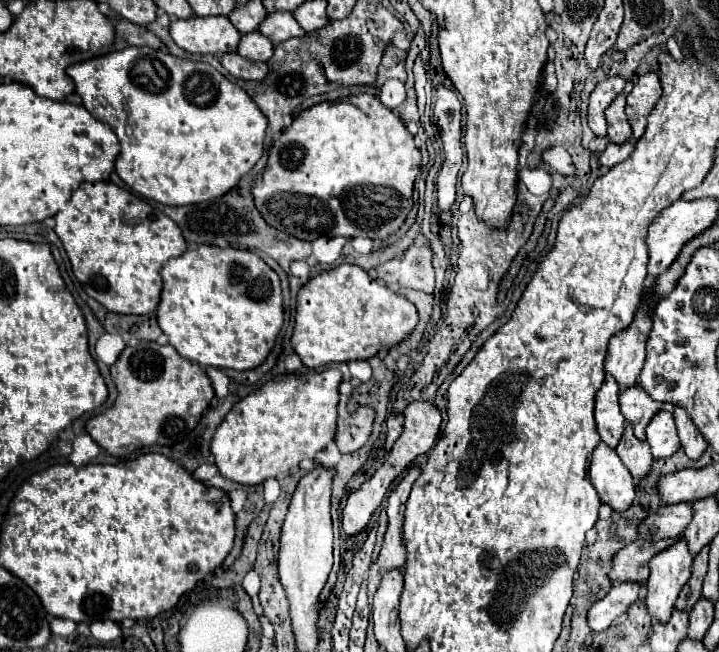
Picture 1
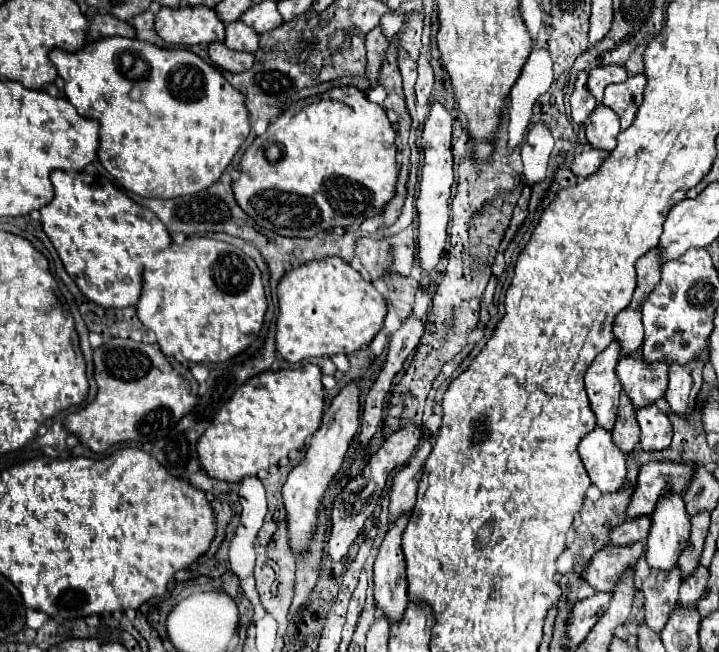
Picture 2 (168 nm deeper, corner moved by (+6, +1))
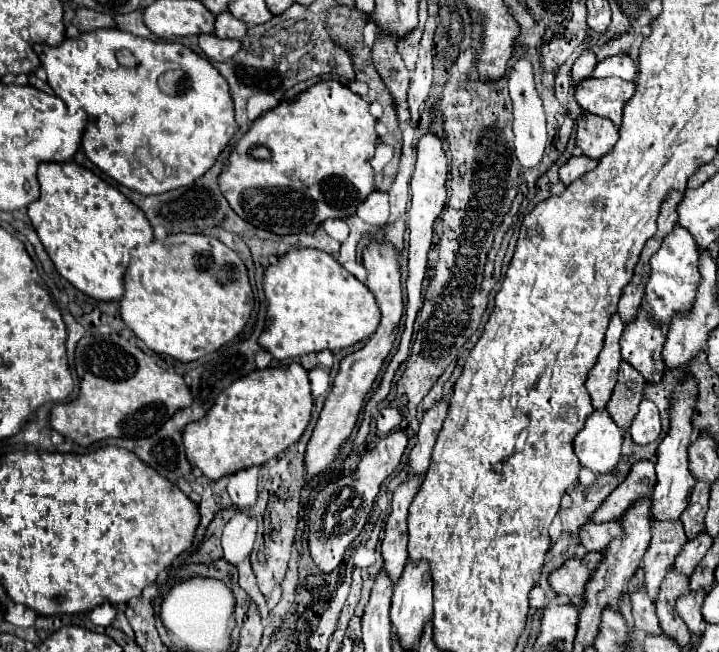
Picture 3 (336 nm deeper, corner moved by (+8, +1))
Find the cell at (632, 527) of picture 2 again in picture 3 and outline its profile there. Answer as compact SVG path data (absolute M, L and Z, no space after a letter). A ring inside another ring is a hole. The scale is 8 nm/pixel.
M619 521L609 523L587 523L581 527L581 543L587 551L603 551L613 539L623 535L623 525Z

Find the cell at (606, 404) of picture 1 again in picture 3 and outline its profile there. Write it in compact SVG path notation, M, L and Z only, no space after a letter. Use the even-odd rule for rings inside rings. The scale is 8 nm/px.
M613 315L607 335L605 335L605 345L599 353L599 359L595 363L595 367L589 371L587 377L587 391L591 395L591 403L597 411L605 409L613 387L617 383L617 367L621 363L621 355L619 355L619 339L623 335L623 323L619 319L619 315Z

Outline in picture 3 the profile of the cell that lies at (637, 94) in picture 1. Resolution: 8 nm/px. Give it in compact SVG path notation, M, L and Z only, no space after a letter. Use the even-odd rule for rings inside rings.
M617 77L609 79L587 79L575 89L577 103L599 117L611 119L617 127L621 125L621 113L625 103L633 97L635 83Z

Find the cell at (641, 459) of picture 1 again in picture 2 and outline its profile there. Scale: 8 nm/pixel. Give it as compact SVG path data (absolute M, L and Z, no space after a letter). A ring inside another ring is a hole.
M621 395L617 421L613 425L613 441L623 453L629 453L639 443L639 423L635 419L635 407L627 395Z

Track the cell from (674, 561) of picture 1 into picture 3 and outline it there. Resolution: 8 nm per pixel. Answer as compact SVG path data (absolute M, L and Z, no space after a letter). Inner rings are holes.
M687 377L687 381L675 389L673 407L671 407L671 429L657 449L657 463L655 463L657 485L651 493L653 521L677 521L685 511L685 507L689 505L689 491L695 485L695 479L687 467L687 447L693 435L693 427L689 425L691 411L693 411L693 379Z

